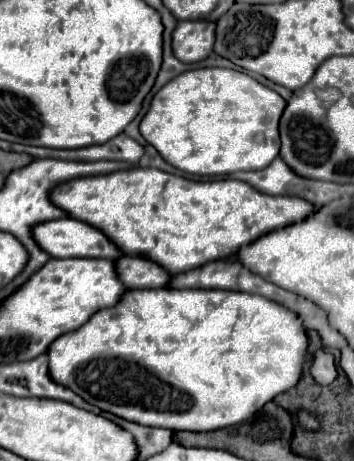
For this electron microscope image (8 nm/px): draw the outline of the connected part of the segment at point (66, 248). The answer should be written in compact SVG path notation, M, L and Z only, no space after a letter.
M61 218L61 220L35 224L31 234L37 246L43 252L47 252L51 258L117 260L121 256L119 248L113 246L103 232L73 218Z

